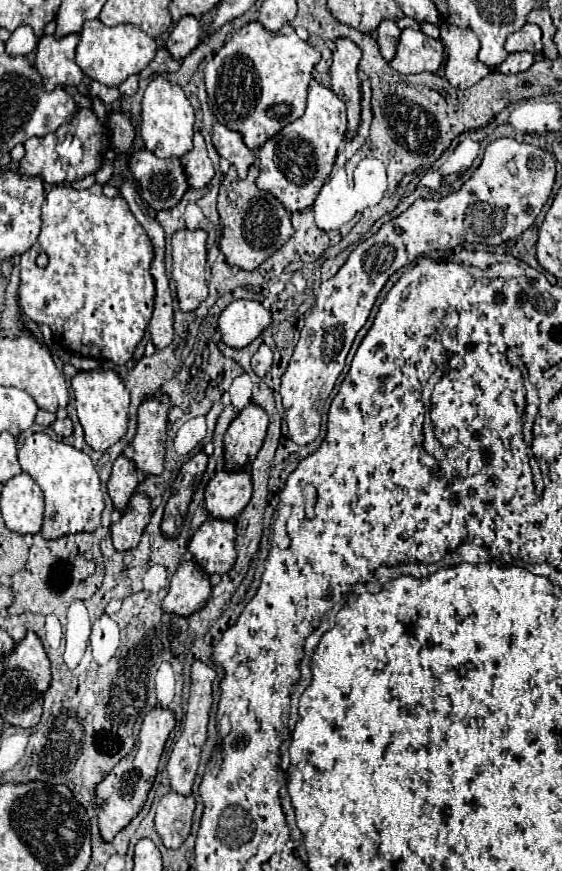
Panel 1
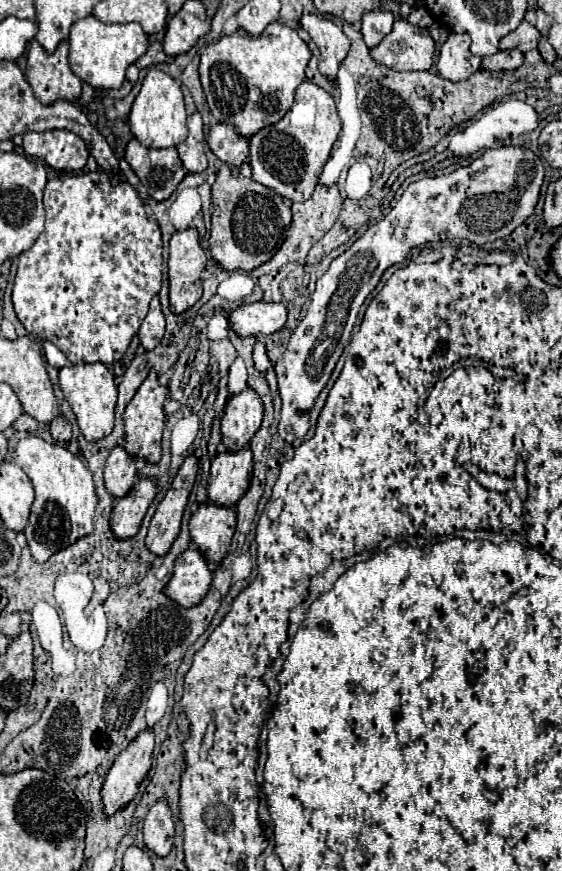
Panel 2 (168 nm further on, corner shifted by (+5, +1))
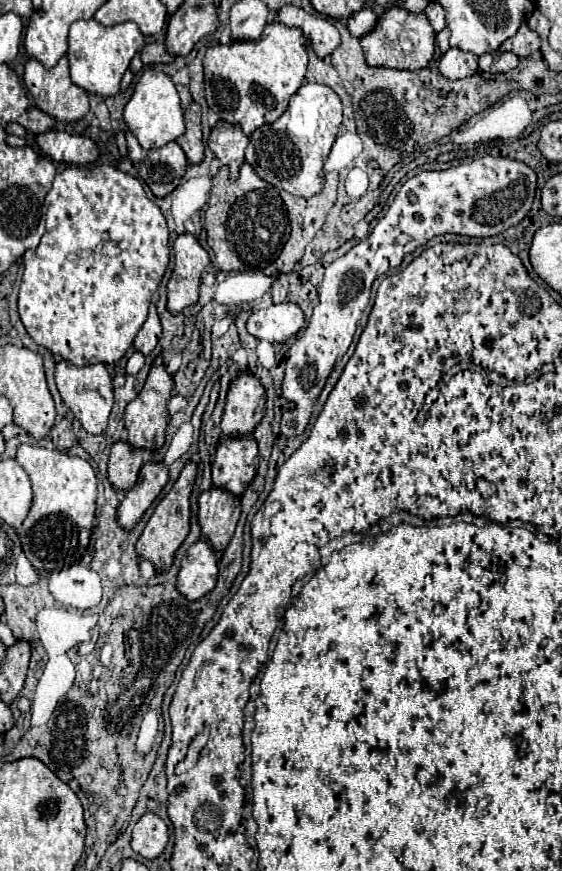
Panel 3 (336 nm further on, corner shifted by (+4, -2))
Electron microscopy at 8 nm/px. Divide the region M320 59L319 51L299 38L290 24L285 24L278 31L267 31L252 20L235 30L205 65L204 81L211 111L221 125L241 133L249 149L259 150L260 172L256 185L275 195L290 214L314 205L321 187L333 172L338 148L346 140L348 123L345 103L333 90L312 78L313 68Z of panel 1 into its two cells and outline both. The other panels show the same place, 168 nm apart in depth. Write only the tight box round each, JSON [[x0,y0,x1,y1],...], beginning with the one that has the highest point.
[[204,20,320,149],[257,79,347,214]]

